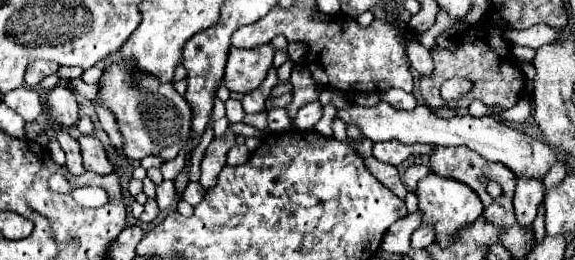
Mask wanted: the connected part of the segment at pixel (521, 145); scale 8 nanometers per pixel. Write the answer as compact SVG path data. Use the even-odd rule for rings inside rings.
M378 104L374 108L362 108L362 106L352 106L348 110L340 110L338 114L346 124L354 122L360 126L362 136L370 138L374 142L382 140L400 140L404 144L440 144L440 146L468 146L476 150L480 156L484 156L490 162L498 162L508 166L512 172L518 176L536 176L540 174L540 168L544 170L552 168L558 162L558 152L556 148L534 140L526 136L524 132L518 132L510 126L506 126L502 120L496 118L474 118L470 114L464 116L454 116L454 118L440 118L436 116L428 106L416 106L414 110L396 110L390 104Z

